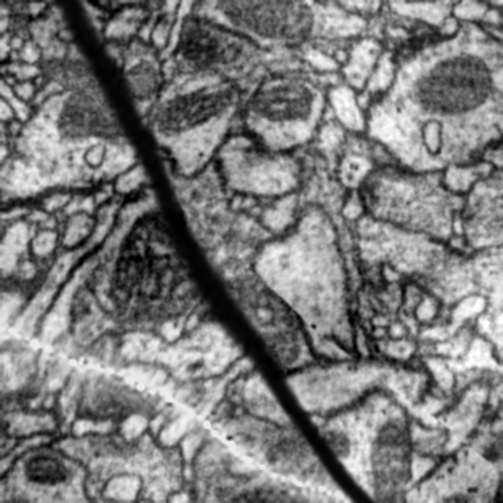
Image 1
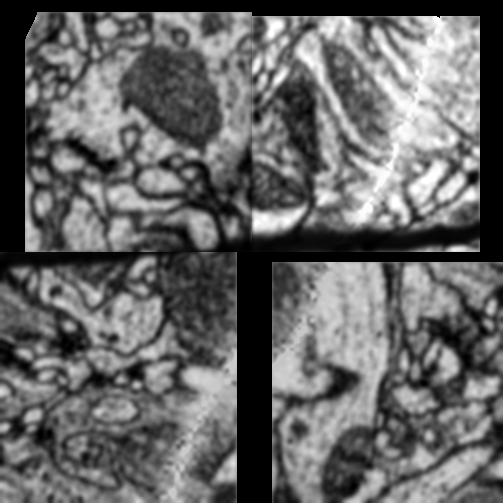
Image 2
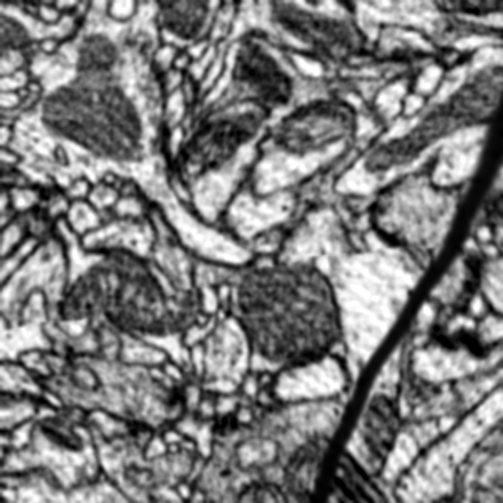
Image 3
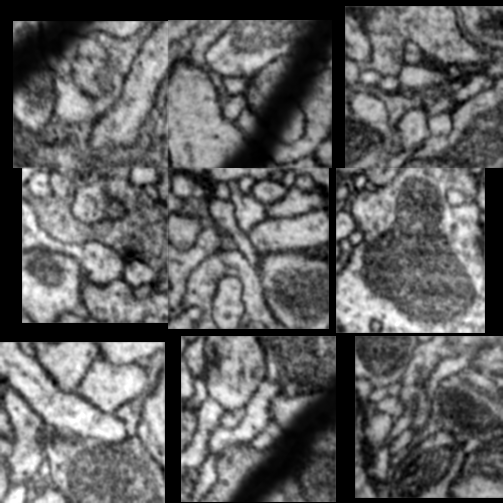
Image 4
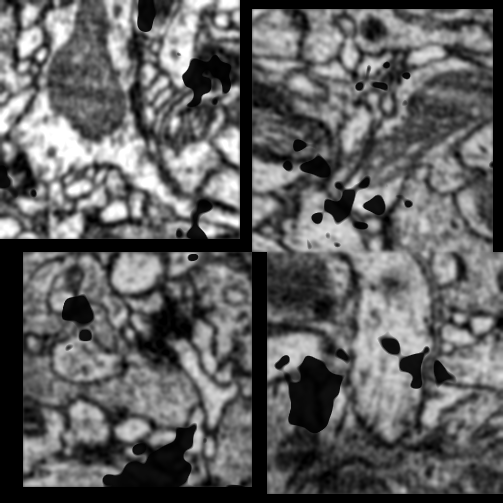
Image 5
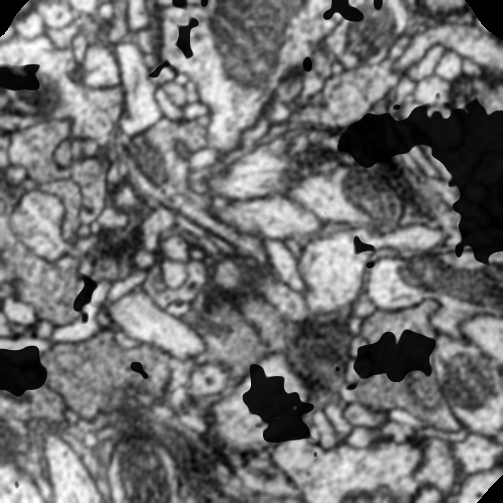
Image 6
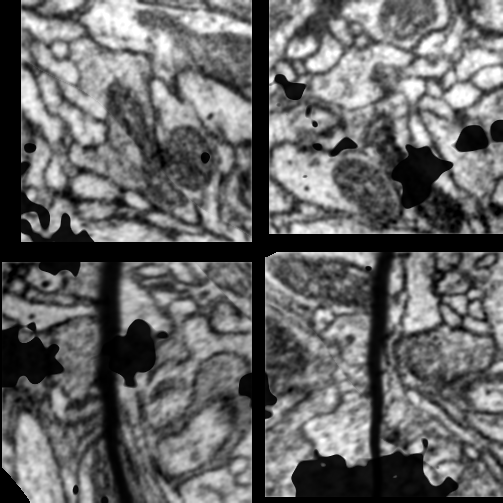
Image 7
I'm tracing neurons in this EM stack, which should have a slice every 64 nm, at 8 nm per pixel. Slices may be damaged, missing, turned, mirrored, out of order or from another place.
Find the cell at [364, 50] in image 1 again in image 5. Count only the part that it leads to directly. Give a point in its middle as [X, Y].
[355, 129]

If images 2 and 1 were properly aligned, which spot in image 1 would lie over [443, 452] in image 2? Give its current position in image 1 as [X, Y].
[449, 388]

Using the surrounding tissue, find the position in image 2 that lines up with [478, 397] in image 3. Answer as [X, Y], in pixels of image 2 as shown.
[454, 438]

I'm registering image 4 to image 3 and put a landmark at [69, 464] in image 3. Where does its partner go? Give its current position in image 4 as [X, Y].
[52, 304]

